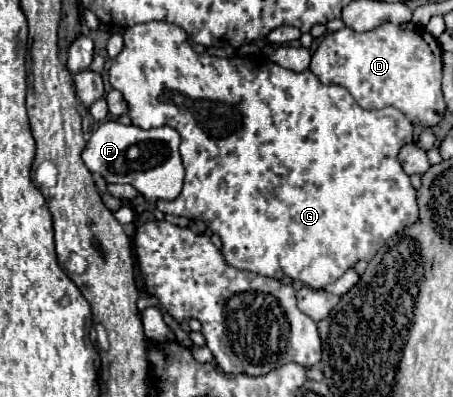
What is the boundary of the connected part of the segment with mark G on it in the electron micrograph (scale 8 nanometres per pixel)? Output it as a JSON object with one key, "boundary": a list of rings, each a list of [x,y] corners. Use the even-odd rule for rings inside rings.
{"boundary":[[[148,22],[136,24],[124,32],[124,48],[112,60],[110,66],[110,84],[112,88],[120,90],[130,106],[130,116],[136,126],[144,130],[152,126],[170,126],[180,132],[182,144],[180,154],[186,168],[184,188],[176,200],[164,202],[160,200],[156,206],[164,214],[186,216],[190,220],[202,220],[206,226],[220,236],[222,240],[222,256],[228,266],[238,270],[256,272],[270,278],[284,278],[290,276],[292,280],[304,282],[310,288],[324,288],[326,284],[336,282],[348,268],[352,268],[358,260],[370,260],[374,254],[384,246],[384,242],[394,236],[396,232],[404,230],[406,226],[418,220],[418,204],[416,204],[416,190],[410,184],[410,176],[402,170],[398,162],[398,150],[412,142],[412,122],[396,108],[380,108],[380,110],[364,110],[356,104],[350,92],[342,86],[326,86],[322,84],[310,70],[306,72],[292,72],[274,62],[266,60],[246,60],[246,58],[216,58],[208,54],[196,54],[192,46],[186,42],[188,36],[180,26],[168,22]]]}

